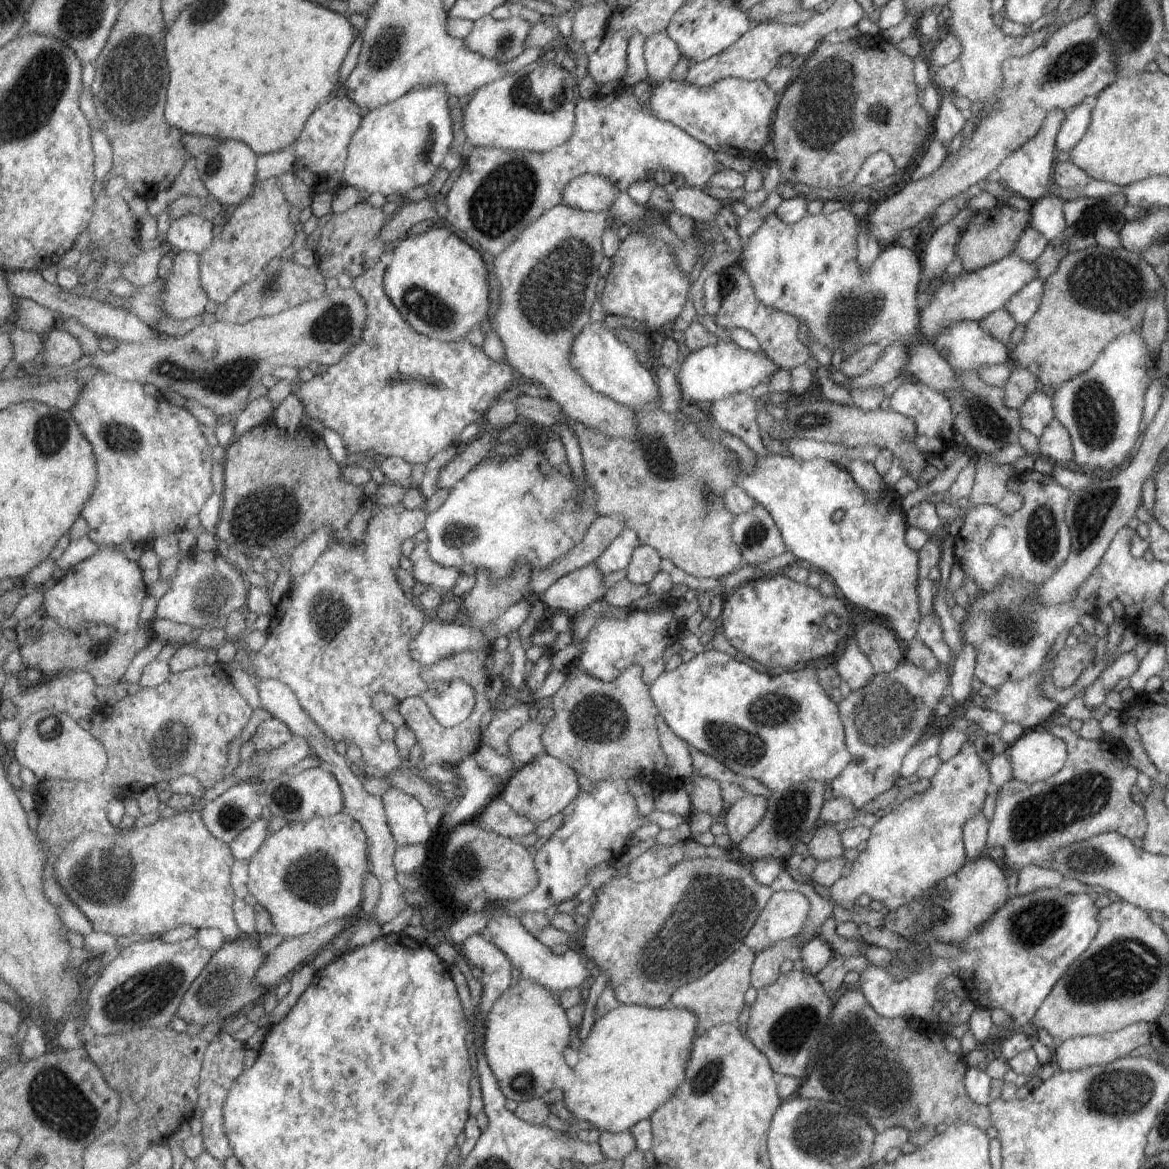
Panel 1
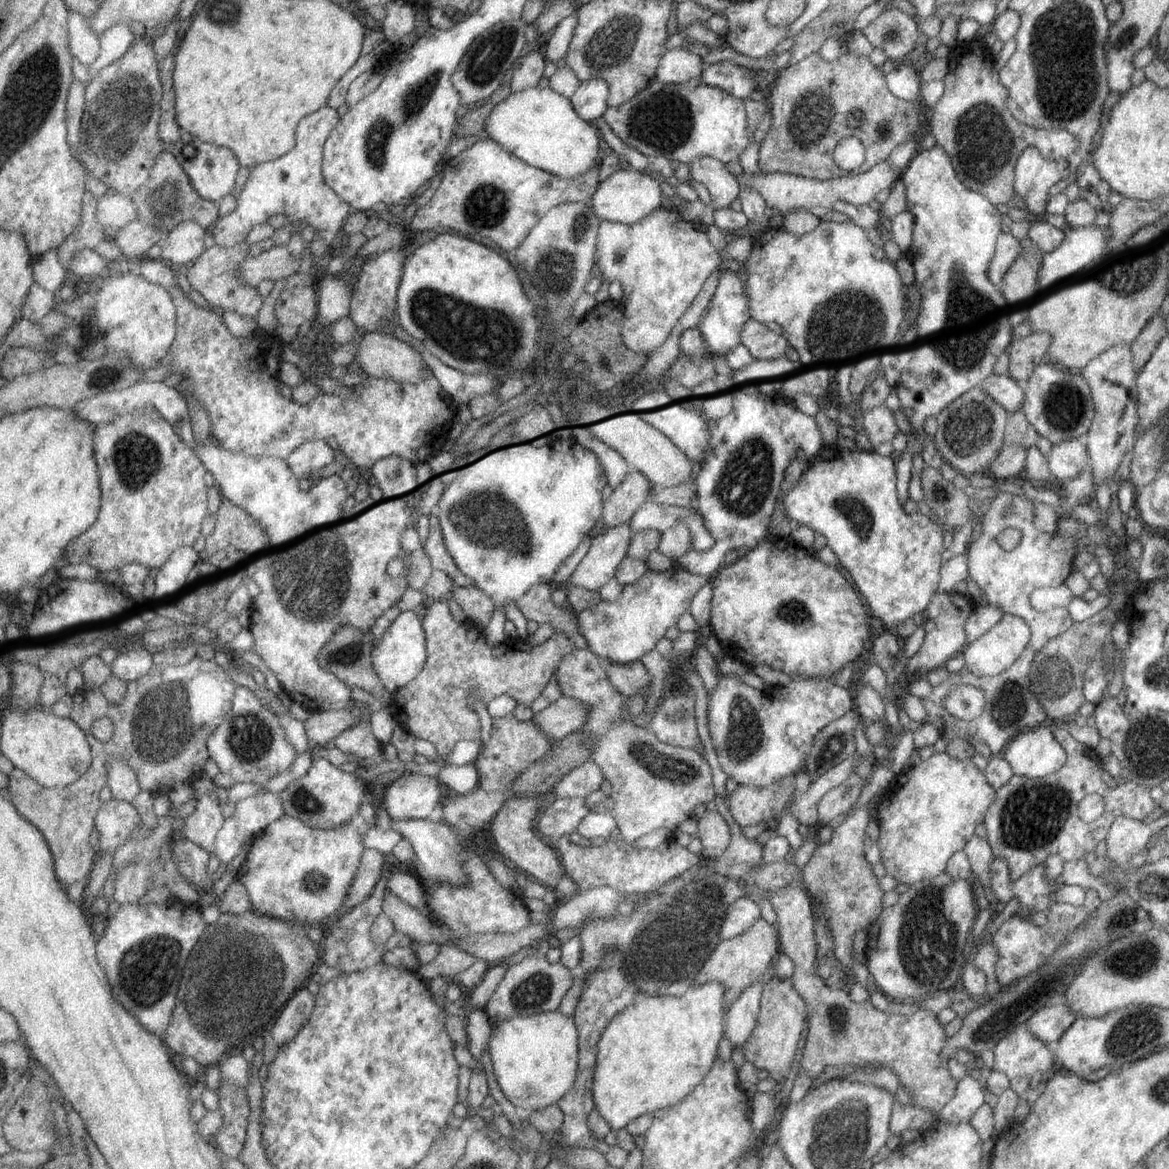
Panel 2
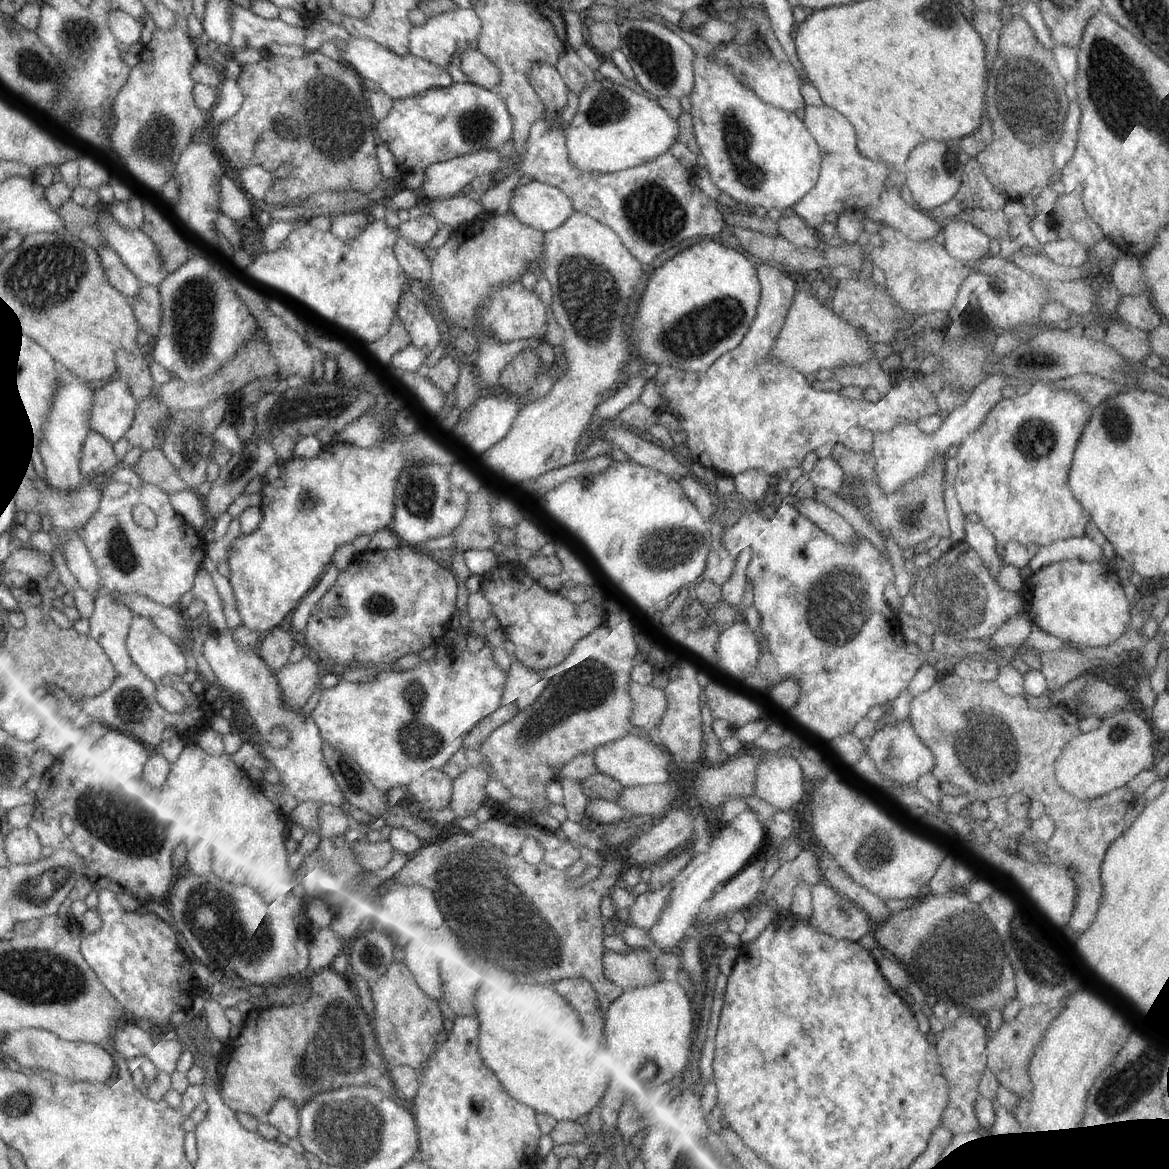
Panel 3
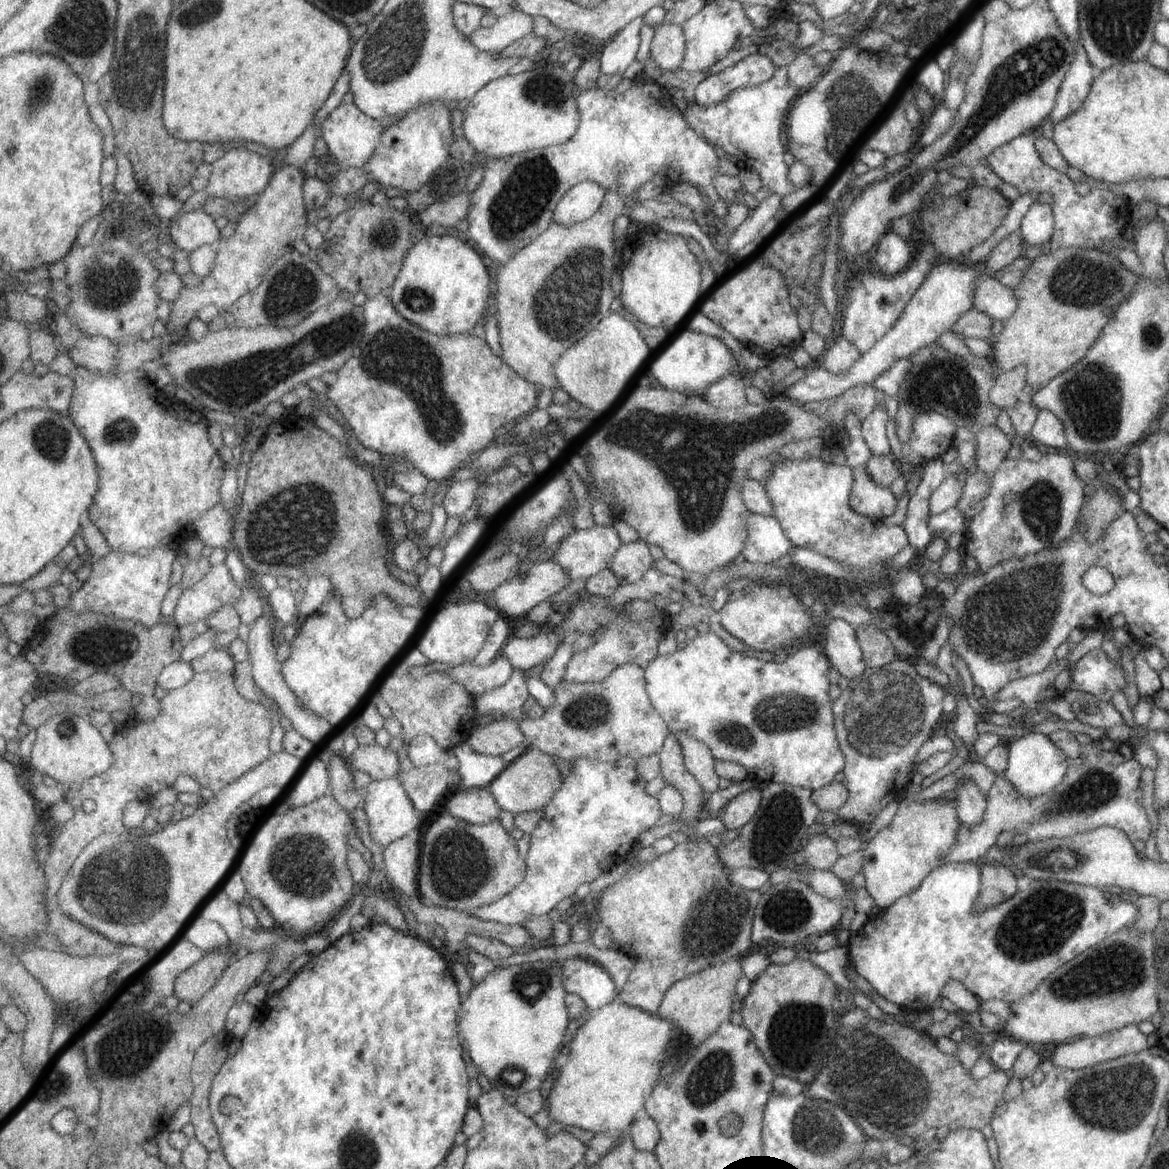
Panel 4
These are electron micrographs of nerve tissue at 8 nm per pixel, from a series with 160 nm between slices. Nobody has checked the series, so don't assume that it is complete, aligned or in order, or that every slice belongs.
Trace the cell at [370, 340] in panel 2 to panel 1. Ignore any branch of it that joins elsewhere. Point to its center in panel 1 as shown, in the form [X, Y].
[217, 364]

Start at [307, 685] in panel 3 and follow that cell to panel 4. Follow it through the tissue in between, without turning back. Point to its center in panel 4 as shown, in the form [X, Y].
[840, 644]

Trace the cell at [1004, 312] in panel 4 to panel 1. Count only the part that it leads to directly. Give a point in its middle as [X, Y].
[1027, 299]

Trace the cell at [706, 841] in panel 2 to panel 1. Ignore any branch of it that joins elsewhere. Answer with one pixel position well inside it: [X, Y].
[705, 795]

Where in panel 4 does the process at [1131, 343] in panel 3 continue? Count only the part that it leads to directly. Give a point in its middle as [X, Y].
[96, 354]

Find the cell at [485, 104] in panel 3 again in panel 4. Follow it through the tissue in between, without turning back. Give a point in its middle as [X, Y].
[747, 125]

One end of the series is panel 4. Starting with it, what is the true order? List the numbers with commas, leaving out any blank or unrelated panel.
4, 1, 3, 2

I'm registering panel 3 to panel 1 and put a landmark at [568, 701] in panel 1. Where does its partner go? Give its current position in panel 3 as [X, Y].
[620, 669]

